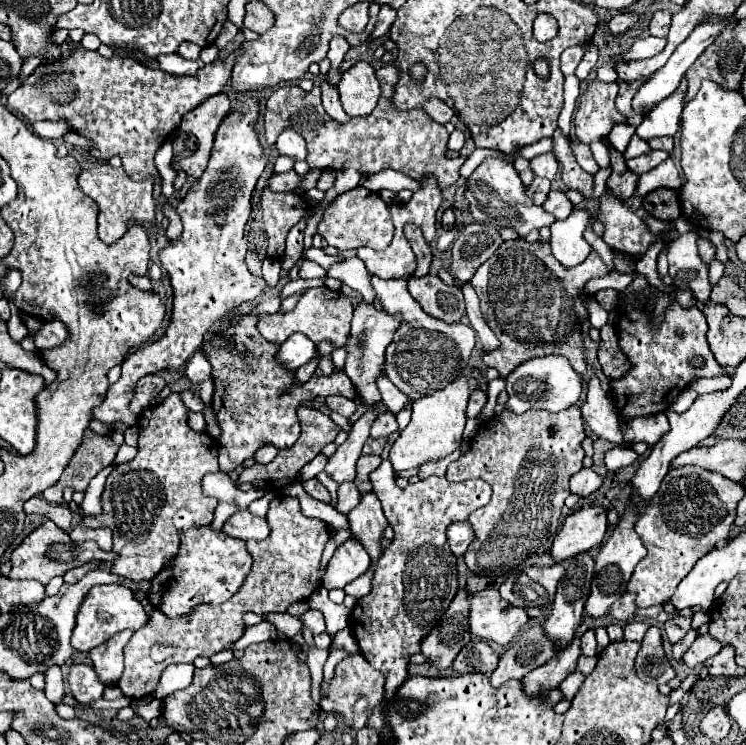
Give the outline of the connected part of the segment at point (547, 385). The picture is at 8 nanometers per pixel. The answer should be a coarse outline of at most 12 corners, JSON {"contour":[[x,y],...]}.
{"contour":[[532,357],[506,379],[496,413],[578,403],[580,375],[566,357]]}

